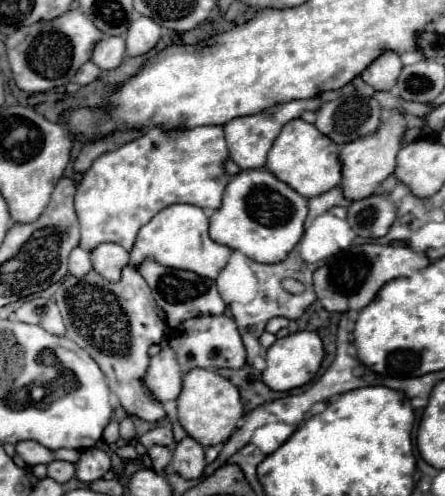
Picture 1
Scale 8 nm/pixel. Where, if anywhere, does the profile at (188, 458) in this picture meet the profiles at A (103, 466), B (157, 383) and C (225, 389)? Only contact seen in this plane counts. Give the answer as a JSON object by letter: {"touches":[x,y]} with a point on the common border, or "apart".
{"A":"apart","B":"apart","C":{"touches":[196,441]}}

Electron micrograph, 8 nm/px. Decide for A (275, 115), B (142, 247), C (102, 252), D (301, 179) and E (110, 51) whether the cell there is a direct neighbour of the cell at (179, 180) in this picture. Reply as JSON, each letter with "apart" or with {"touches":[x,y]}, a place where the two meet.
{"A":{"touches":[225,142]},"B":{"touches":[161,210]},"C":{"touches":[110,242]},"D":"apart","E":"apart"}

